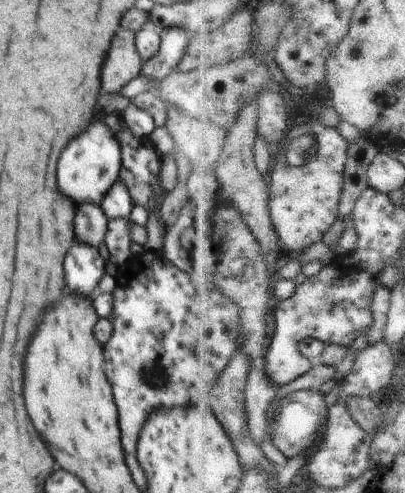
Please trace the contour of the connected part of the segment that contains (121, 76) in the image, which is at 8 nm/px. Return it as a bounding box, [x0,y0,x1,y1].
[101,29,142,93]

